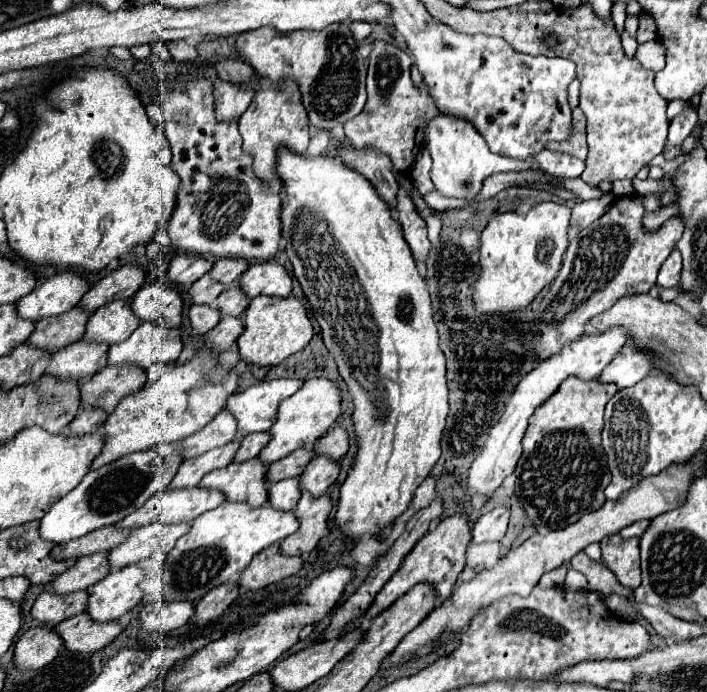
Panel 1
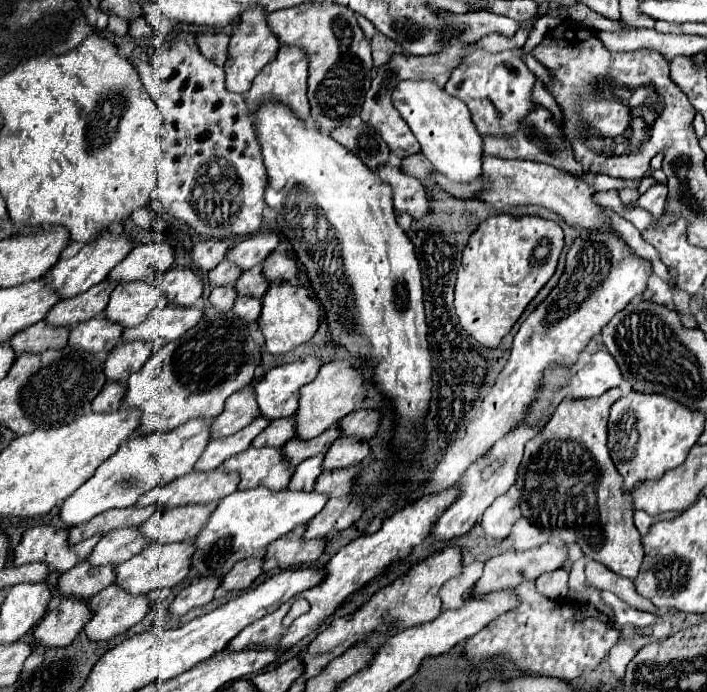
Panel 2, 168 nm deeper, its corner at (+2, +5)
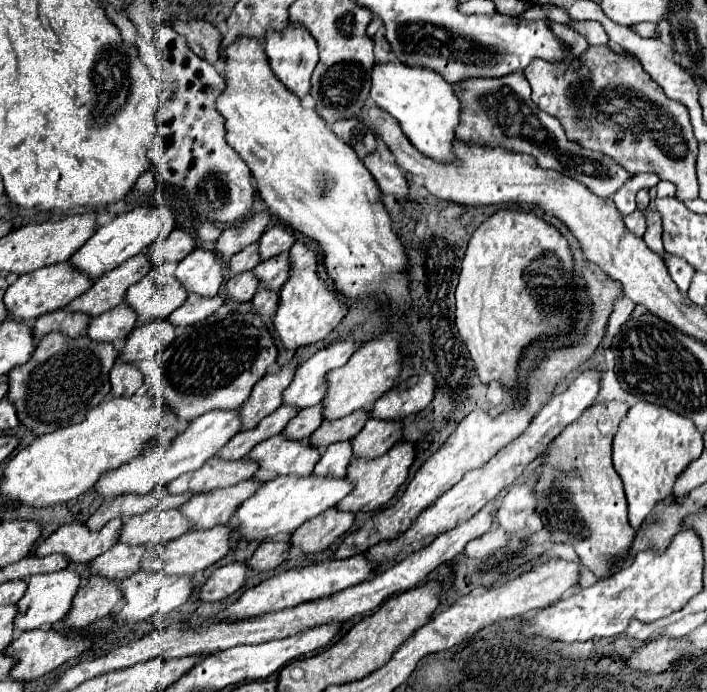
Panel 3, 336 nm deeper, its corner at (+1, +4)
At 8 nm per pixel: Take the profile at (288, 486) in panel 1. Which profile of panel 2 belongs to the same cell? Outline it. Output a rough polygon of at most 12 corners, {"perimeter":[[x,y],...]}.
{"perimeter":[[323,454],[301,462],[293,478],[291,490],[313,490],[321,474]]}

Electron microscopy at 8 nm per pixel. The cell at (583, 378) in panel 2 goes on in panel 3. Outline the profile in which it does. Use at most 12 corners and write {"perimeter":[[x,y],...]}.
{"perimeter":[[598,371],[558,391],[522,435],[462,477],[394,541],[382,563],[478,513],[596,403]]}

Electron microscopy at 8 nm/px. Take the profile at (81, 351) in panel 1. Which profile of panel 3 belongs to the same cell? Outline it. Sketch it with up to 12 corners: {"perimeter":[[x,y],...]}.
{"perimeter":[[128,303],[94,317],[88,337],[124,347],[138,321]]}

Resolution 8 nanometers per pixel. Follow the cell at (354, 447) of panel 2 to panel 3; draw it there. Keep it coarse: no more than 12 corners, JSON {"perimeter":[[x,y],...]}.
{"perimeter":[[370,419],[352,439],[354,457],[374,459],[402,439],[402,421]]}

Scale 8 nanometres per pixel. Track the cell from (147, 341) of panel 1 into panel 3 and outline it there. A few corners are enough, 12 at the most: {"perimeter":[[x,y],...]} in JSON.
{"perimeter":[[190,293],[168,319],[188,327],[214,313],[226,295],[202,297]]}

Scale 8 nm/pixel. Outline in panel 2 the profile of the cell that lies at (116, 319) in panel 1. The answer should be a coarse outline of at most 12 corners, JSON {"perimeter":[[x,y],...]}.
{"perimeter":[[151,282],[117,284],[103,316],[123,328],[163,308],[165,294]]}

